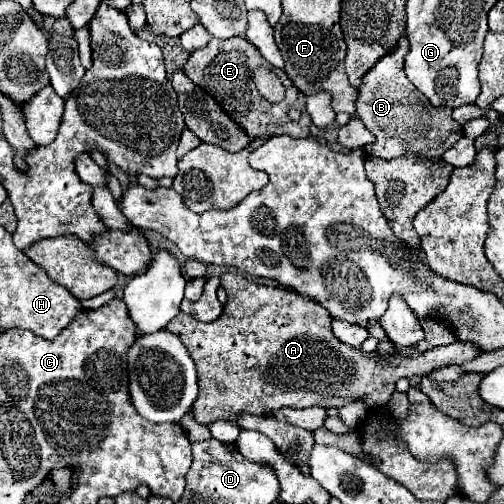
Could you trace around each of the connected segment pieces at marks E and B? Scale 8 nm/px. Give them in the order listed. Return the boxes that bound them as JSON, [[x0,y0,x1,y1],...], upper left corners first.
[[183,38,311,140],[355,34,461,160]]

